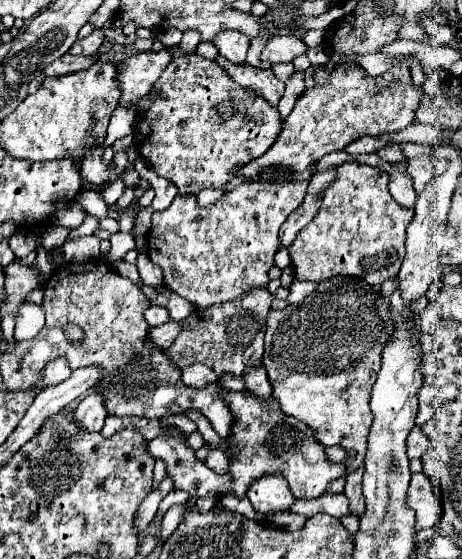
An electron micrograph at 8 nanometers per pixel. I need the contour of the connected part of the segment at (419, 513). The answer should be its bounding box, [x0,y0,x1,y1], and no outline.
[406,473,442,531]

